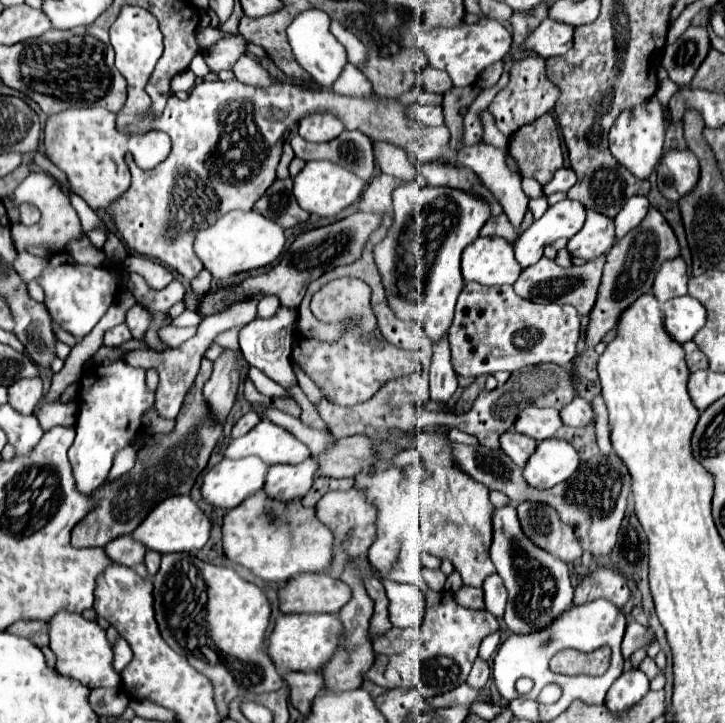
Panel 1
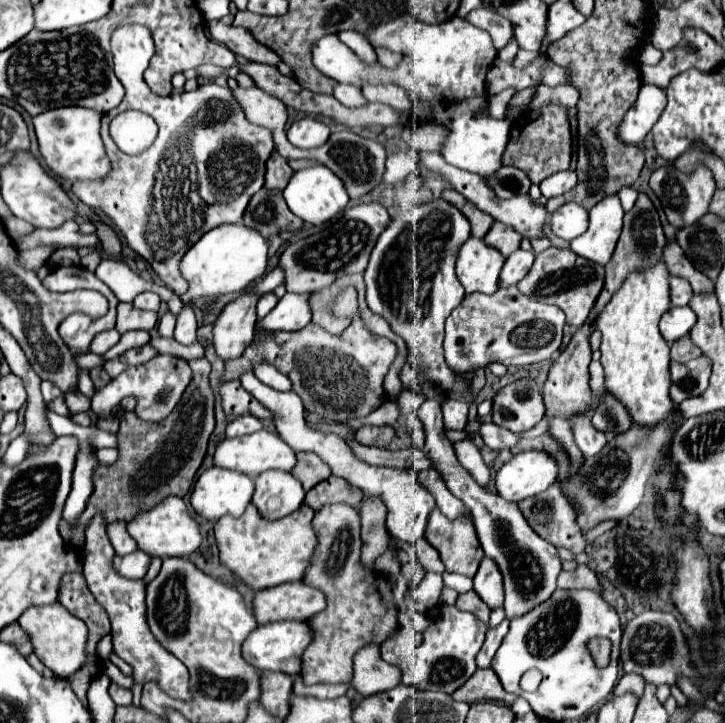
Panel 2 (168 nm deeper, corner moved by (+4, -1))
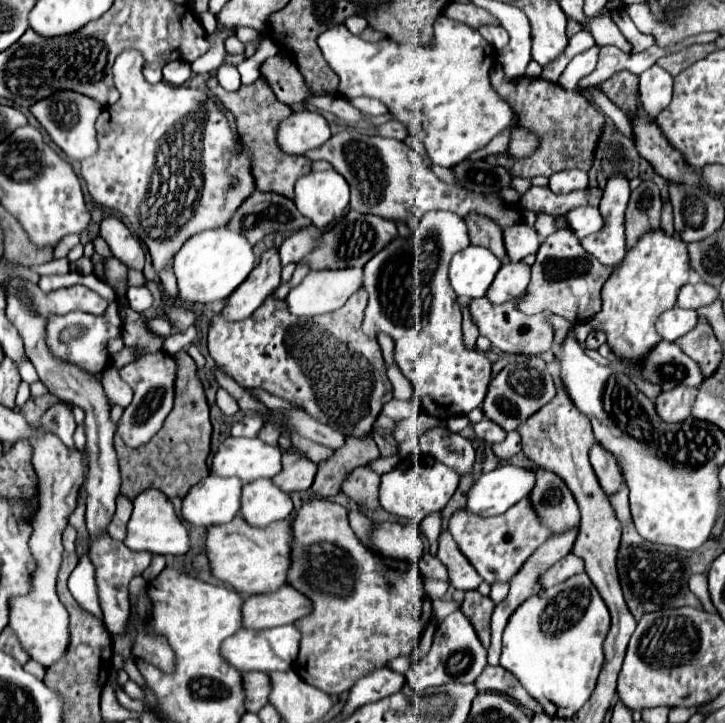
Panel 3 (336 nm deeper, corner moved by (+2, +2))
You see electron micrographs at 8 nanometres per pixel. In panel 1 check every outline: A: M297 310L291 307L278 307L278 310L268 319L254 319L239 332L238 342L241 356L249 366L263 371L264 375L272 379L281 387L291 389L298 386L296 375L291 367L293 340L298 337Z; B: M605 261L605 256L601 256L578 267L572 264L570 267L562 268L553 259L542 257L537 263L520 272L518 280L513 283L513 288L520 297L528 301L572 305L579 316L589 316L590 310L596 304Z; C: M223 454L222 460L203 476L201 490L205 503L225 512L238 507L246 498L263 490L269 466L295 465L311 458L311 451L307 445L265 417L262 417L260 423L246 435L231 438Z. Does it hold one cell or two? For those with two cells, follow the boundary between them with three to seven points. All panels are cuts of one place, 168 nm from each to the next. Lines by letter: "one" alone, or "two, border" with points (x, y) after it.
A: one
B: one
C: two, border (224, 457), (237, 459), (243, 456), (254, 455), (268, 466)

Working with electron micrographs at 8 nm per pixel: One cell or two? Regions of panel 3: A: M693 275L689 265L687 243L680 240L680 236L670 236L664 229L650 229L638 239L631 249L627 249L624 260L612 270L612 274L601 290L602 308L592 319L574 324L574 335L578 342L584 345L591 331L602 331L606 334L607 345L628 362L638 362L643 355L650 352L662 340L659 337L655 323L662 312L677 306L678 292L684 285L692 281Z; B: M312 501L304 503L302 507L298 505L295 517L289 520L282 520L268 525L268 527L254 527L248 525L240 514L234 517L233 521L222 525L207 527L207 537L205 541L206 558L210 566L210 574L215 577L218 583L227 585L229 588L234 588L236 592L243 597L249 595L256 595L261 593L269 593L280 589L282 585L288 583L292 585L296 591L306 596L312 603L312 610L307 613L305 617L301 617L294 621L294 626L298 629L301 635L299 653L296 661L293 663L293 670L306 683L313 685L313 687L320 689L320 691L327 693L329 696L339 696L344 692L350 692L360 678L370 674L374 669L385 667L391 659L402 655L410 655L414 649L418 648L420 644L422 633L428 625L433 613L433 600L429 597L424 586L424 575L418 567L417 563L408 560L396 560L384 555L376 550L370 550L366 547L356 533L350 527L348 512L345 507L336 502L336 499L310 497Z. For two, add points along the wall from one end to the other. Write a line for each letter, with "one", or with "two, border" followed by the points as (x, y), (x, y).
A: one
B: two, border (290, 519), (292, 540), (290, 542), (289, 566), (286, 569), (287, 582)

